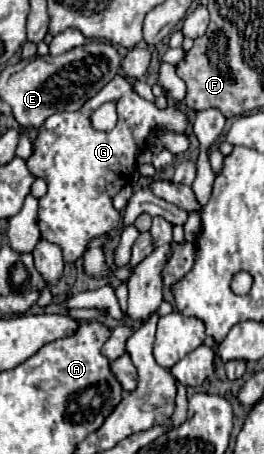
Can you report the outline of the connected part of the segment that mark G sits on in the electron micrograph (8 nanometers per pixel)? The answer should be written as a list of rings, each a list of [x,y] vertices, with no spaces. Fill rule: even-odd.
[[[116,76],[80,110],[58,112],[40,126],[34,140],[34,152],[26,164],[32,176],[42,178],[48,184],[46,196],[40,198],[38,224],[42,238],[60,246],[64,262],[76,262],[92,238],[120,226],[122,214],[112,206],[112,200],[126,184],[130,184],[138,166],[136,158],[148,146],[150,132],[166,130],[184,134],[188,124],[186,112],[178,106],[160,110],[154,102],[140,98],[124,76]],[[110,100],[118,102],[118,124],[112,132],[98,132],[90,126],[90,114]]]

